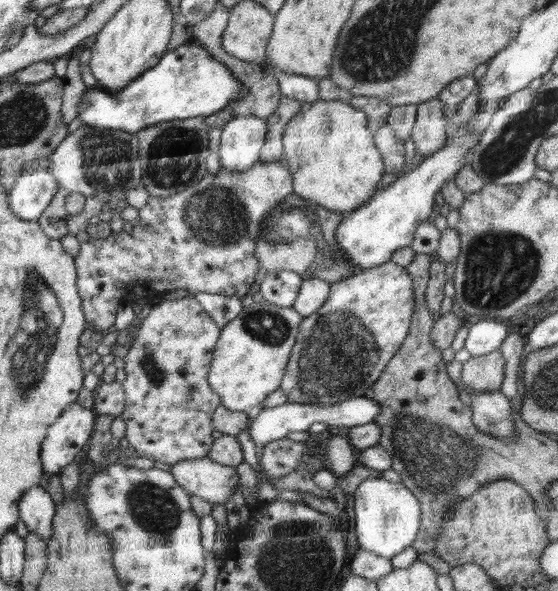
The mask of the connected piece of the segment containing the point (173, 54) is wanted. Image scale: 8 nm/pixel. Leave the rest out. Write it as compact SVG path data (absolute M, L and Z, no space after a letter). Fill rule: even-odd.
M183 45L166 51L160 61L124 87L122 92L108 92L93 88L86 89L78 104L78 117L88 127L106 129L121 129L134 134L149 125L170 121L171 119L188 119L190 117L210 116L216 113L231 101L238 100L244 94L244 87L237 77L220 60L213 58L203 46Z

